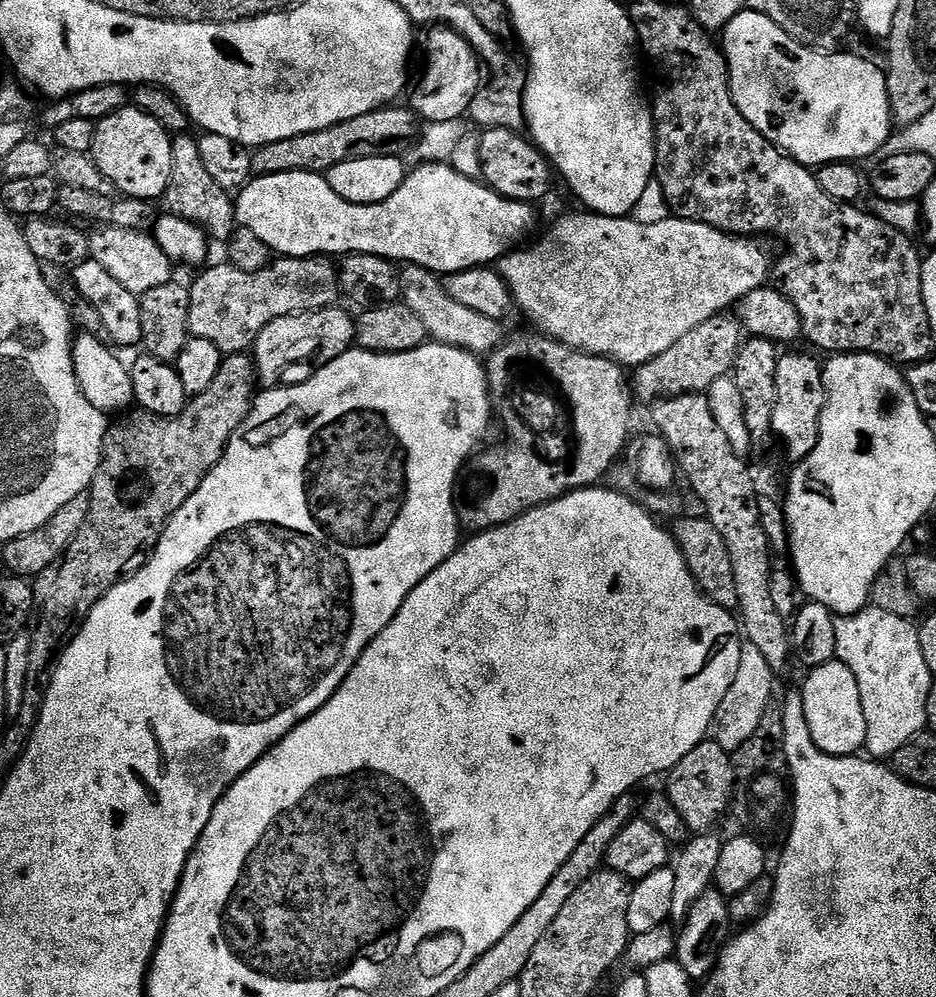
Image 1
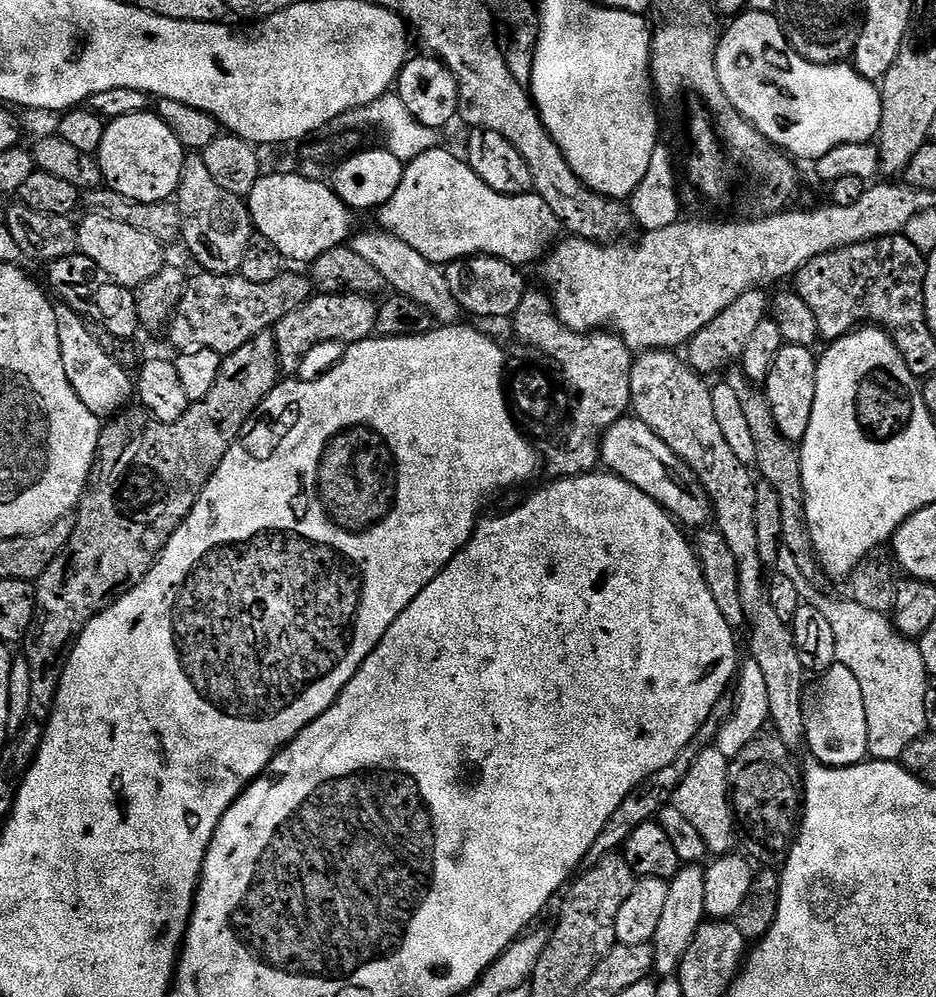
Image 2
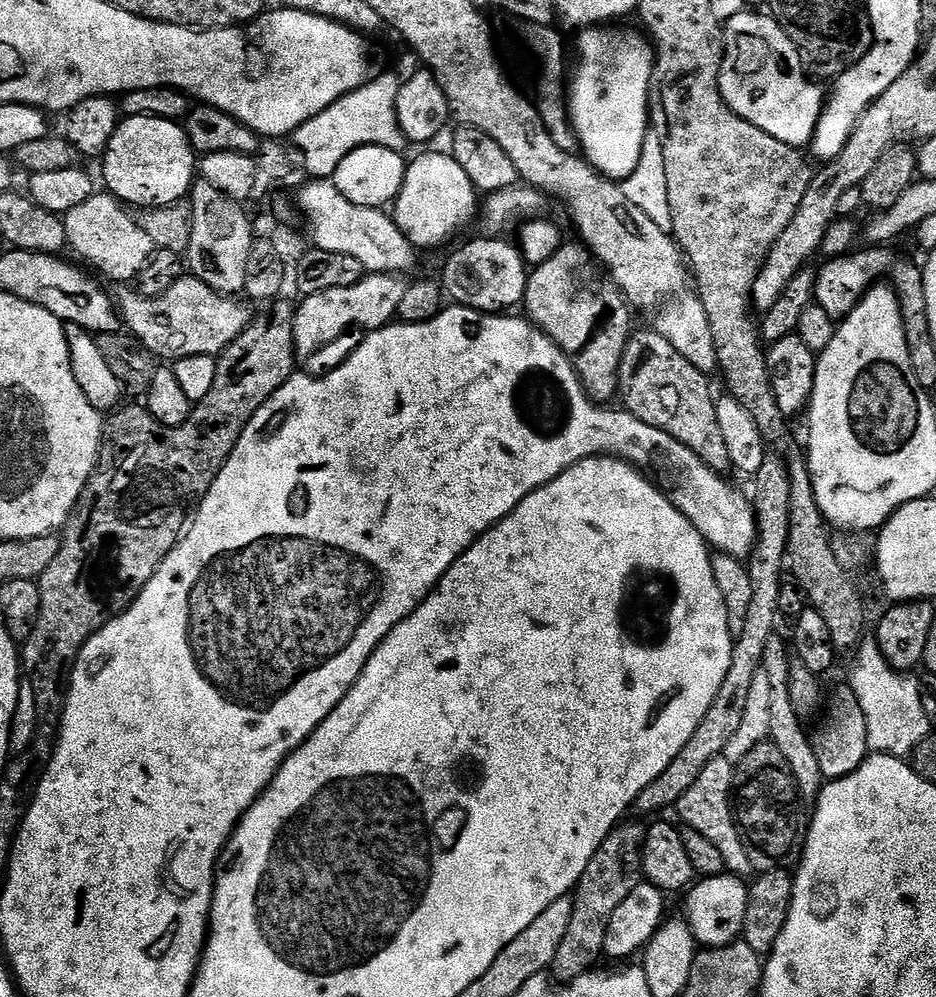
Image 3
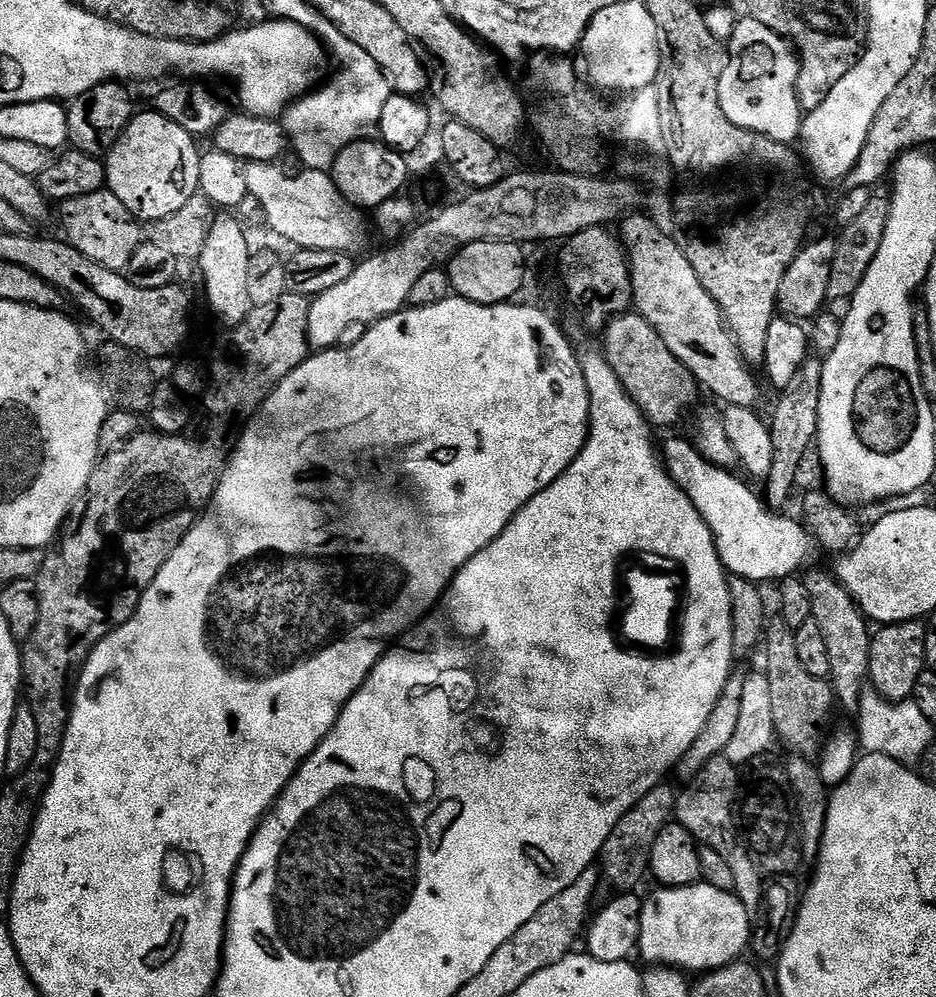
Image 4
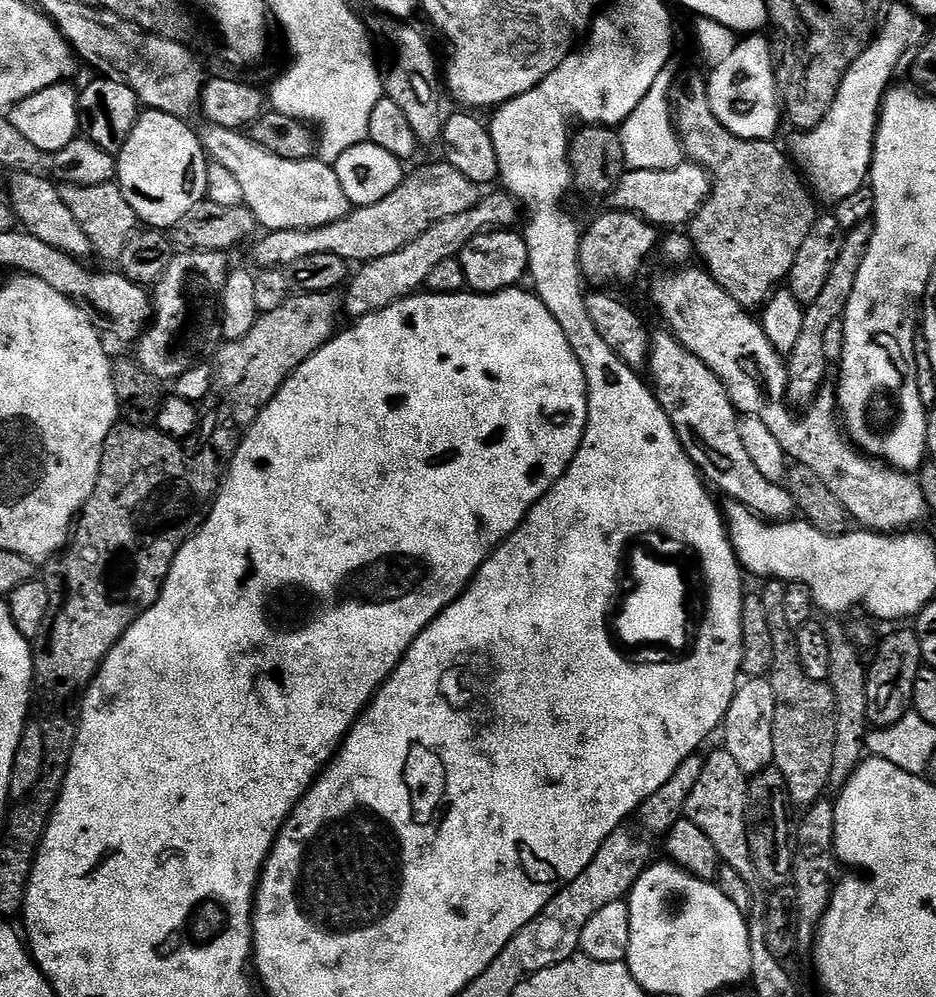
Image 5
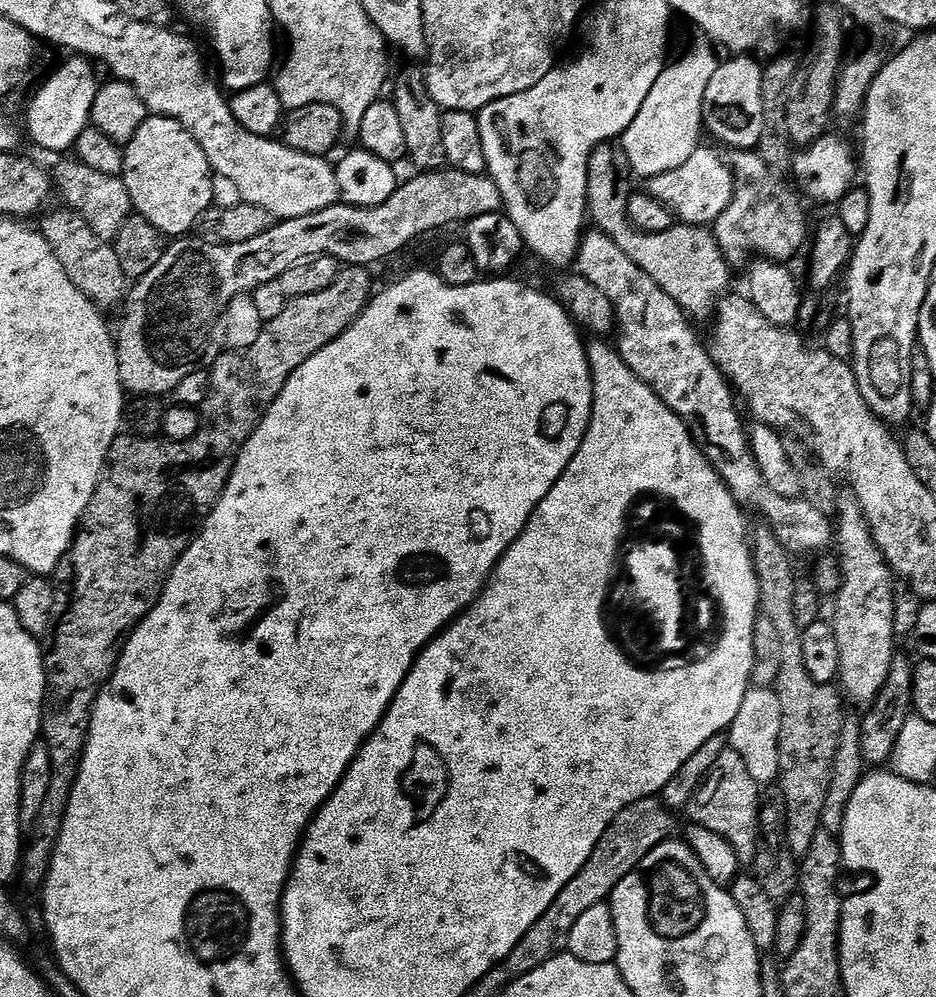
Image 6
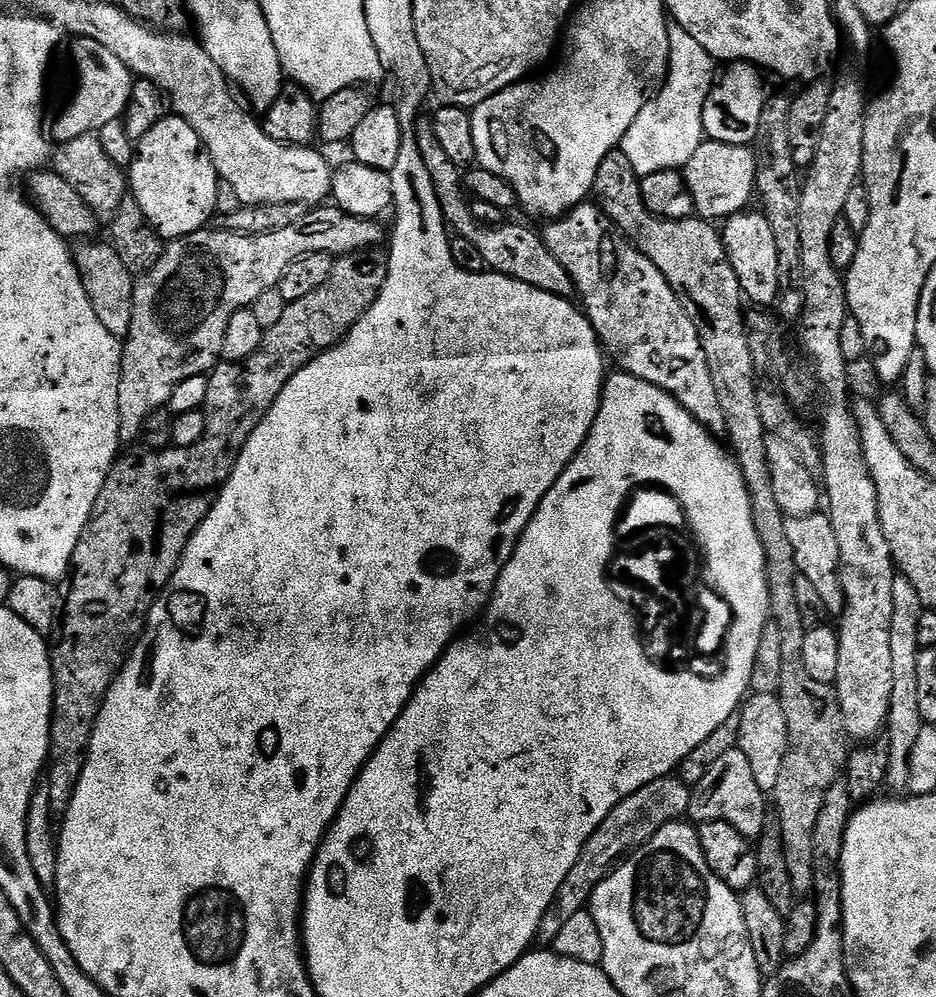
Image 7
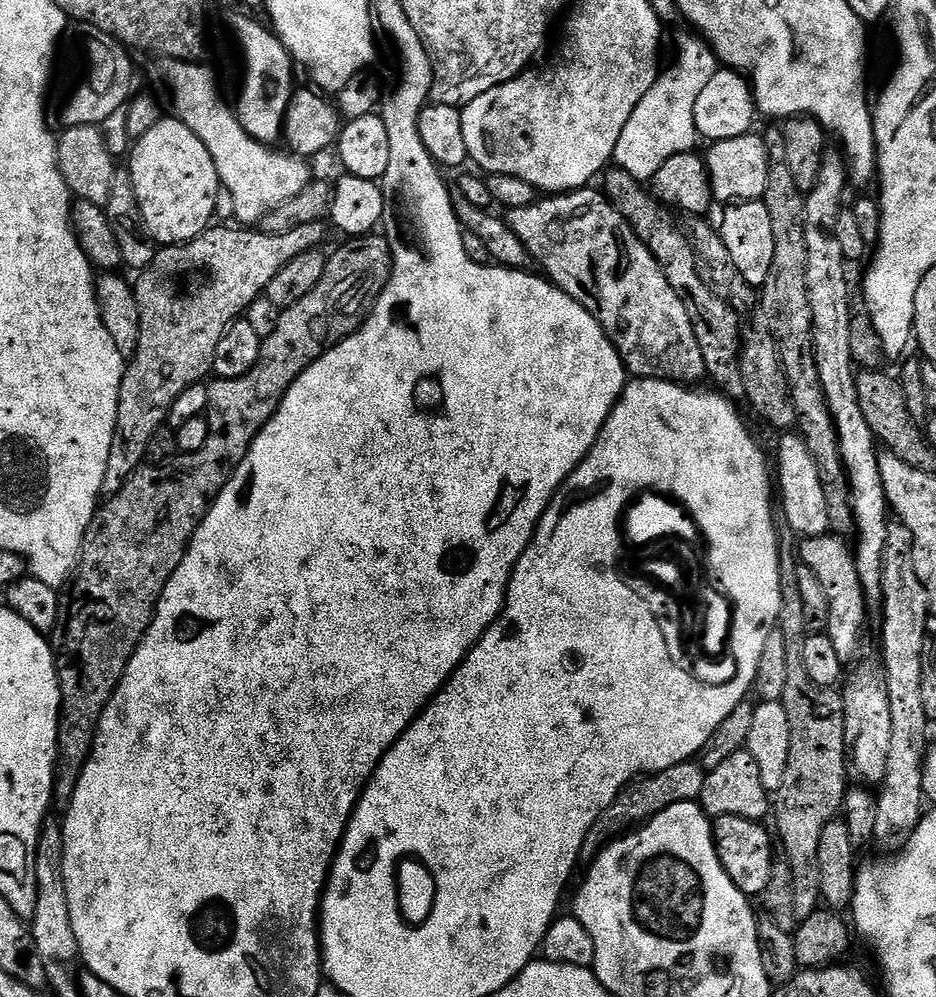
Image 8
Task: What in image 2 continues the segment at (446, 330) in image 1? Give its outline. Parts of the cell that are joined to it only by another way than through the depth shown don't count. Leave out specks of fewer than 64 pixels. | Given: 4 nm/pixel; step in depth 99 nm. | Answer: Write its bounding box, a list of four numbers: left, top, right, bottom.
[350,231,462,325]

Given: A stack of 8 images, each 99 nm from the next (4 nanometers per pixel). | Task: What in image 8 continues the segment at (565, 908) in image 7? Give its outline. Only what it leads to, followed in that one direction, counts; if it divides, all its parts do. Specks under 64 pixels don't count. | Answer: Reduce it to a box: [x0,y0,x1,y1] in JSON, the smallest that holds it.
[583,759,706,857]

